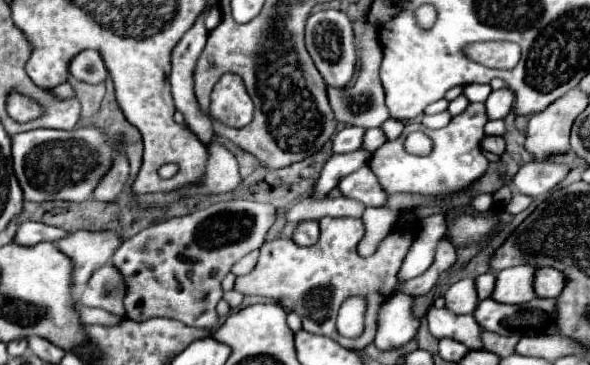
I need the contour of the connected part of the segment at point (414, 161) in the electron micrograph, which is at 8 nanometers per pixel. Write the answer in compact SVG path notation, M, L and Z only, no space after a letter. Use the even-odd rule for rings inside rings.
M470 104L462 114L454 116L450 120L450 124L440 128L440 130L430 130L420 122L408 122L396 140L386 142L384 146L380 146L372 154L372 158L368 162L370 170L378 176L382 188L388 194L394 194L394 192L452 194L460 188L466 188L476 178L480 178L484 174L484 170L488 168L488 160L484 158L484 154L480 150L480 140L484 136L484 124L486 122L488 122L488 118L486 118L486 106L484 104ZM414 130L422 130L424 134L428 134L432 138L434 148L432 148L430 156L418 158L418 156L412 156L404 150L404 140ZM436 150L438 150L440 158L434 158Z

